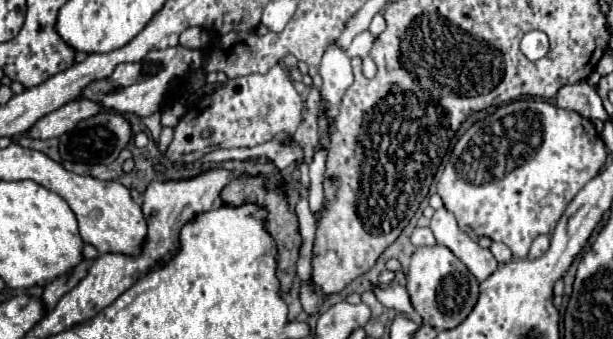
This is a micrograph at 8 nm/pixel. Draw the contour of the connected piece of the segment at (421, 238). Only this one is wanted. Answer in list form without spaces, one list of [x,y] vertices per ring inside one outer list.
[[[416,228],[412,234],[412,244],[414,246],[436,246],[436,238],[430,228]]]

